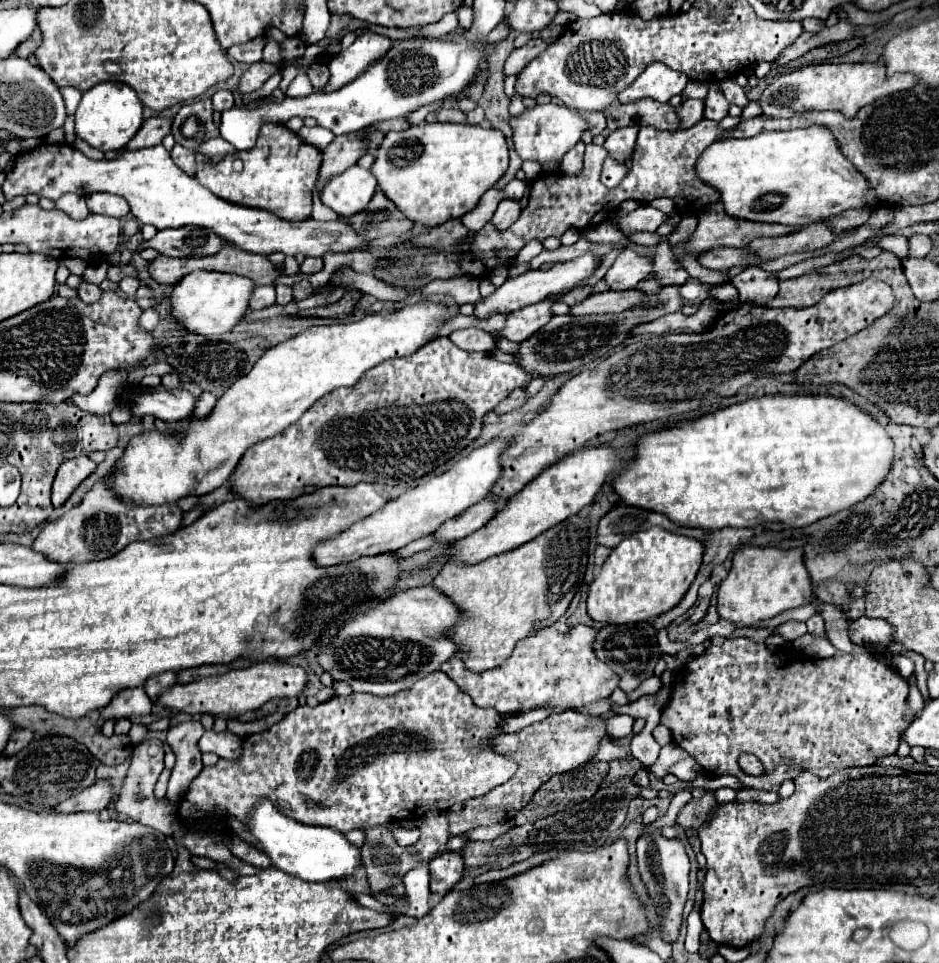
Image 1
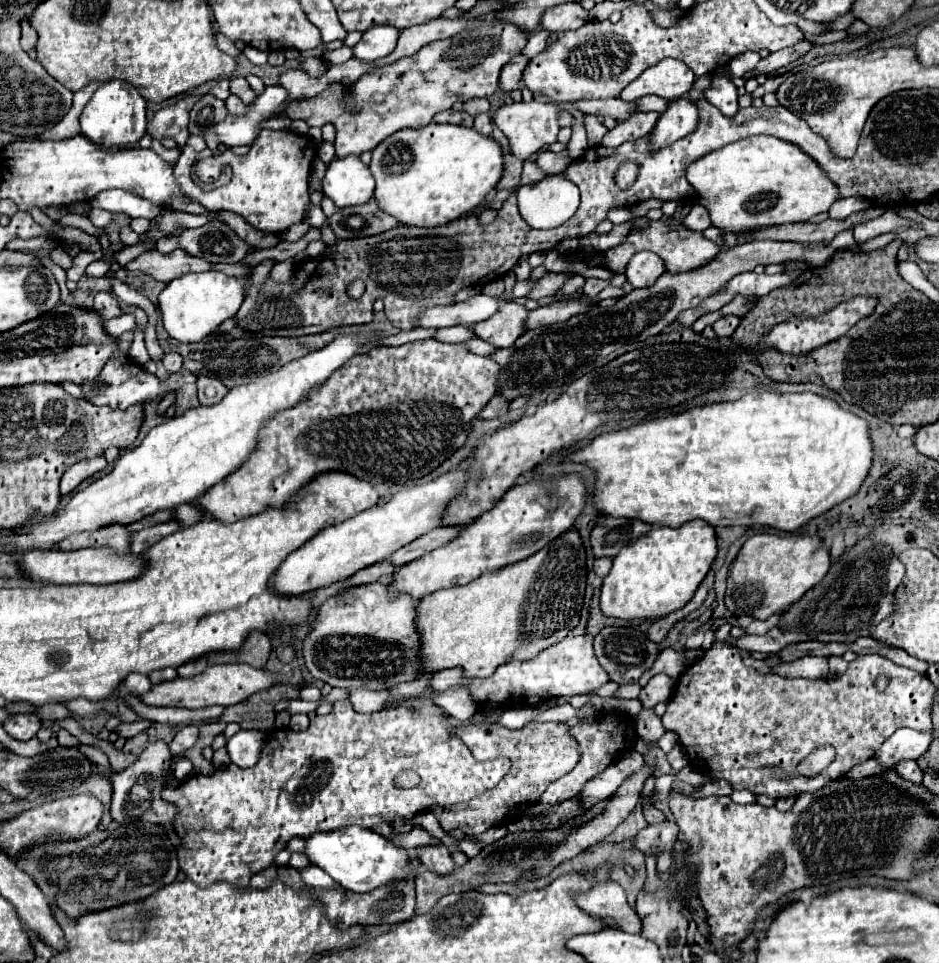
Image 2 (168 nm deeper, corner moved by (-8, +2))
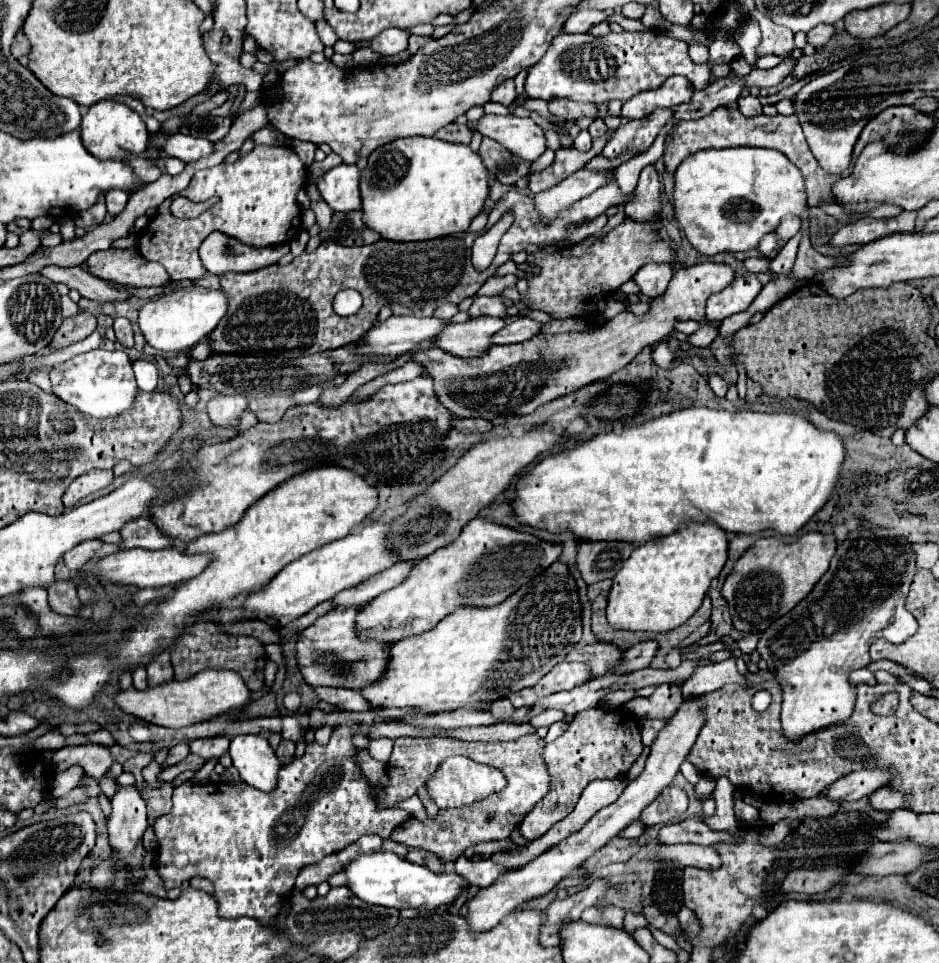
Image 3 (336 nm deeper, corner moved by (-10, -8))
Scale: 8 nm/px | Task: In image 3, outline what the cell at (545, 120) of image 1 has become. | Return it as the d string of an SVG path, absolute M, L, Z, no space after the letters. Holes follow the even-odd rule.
M484 115L476 129L500 145L504 145L518 159L532 163L546 151L546 135L540 125L530 117L522 119L516 115Z

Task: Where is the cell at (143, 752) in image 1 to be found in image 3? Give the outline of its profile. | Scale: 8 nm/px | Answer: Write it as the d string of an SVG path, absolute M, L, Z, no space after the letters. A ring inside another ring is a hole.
M120 787L110 799L112 815L108 819L108 837L112 849L120 851L120 859L134 869L134 879L144 875L140 871L140 861L144 857L142 835L148 829L146 801L140 791L130 787Z

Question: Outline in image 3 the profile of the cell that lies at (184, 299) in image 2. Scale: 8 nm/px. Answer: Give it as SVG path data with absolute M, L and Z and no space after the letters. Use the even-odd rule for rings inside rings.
M196 285L190 289L180 289L150 299L140 309L138 325L142 335L154 349L166 353L180 353L192 349L206 335L210 335L226 313L228 313L228 295L222 289L204 289Z

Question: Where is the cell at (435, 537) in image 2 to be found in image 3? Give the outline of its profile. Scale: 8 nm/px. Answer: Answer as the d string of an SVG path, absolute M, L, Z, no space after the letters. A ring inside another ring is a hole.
M398 561L392 567L388 567L386 571L380 571L376 575L372 575L370 579L358 583L346 591L340 591L334 597L334 605L344 605L344 607L352 607L354 603L364 605L364 603L372 601L374 597L378 597L380 593L402 583L410 575L414 565L416 565L416 561Z

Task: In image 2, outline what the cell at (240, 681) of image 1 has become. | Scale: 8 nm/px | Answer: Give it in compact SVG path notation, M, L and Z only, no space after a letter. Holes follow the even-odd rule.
M244 663L212 665L196 677L190 677L190 679L176 677L172 681L152 685L152 689L146 695L142 695L140 701L146 705L154 705L154 707L186 707L186 709L204 709L204 707L212 707L212 705L230 707L230 705L236 705L236 703L248 699L252 693L272 687L274 681L276 681L274 673L268 673L264 669L254 669Z

